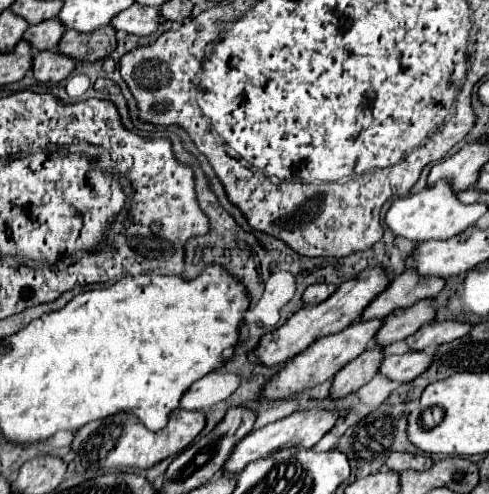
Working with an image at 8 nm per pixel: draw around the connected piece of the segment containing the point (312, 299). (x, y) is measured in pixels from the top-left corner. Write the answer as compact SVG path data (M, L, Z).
M310 285L304 293L302 293L302 301L306 305L316 305L316 303L322 303L326 301L332 293L336 291L336 285Z

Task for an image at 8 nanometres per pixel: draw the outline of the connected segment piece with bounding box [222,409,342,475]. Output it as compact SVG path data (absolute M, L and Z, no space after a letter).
M310 409L310 411L296 411L284 419L278 419L258 431L248 433L230 453L228 461L224 463L222 475L230 475L230 473L240 473L248 463L256 461L256 459L266 459L272 457L274 453L282 451L282 449L290 449L290 447L304 447L310 449L326 431L330 431L330 427L334 427L336 419L342 417L342 411L322 411L322 409Z

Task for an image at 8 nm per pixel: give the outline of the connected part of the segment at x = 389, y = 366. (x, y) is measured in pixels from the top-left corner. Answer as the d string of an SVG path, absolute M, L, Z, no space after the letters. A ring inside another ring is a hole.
M408 351L404 355L386 355L378 369L380 375L394 383L408 383L426 371L430 365L430 353L426 351Z

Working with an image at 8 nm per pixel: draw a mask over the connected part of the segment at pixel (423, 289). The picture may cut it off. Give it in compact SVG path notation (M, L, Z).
M410 269L398 275L386 291L378 293L372 303L362 311L358 321L370 321L390 315L396 309L410 307L422 299L432 299L444 287L444 279L440 277L414 277Z

